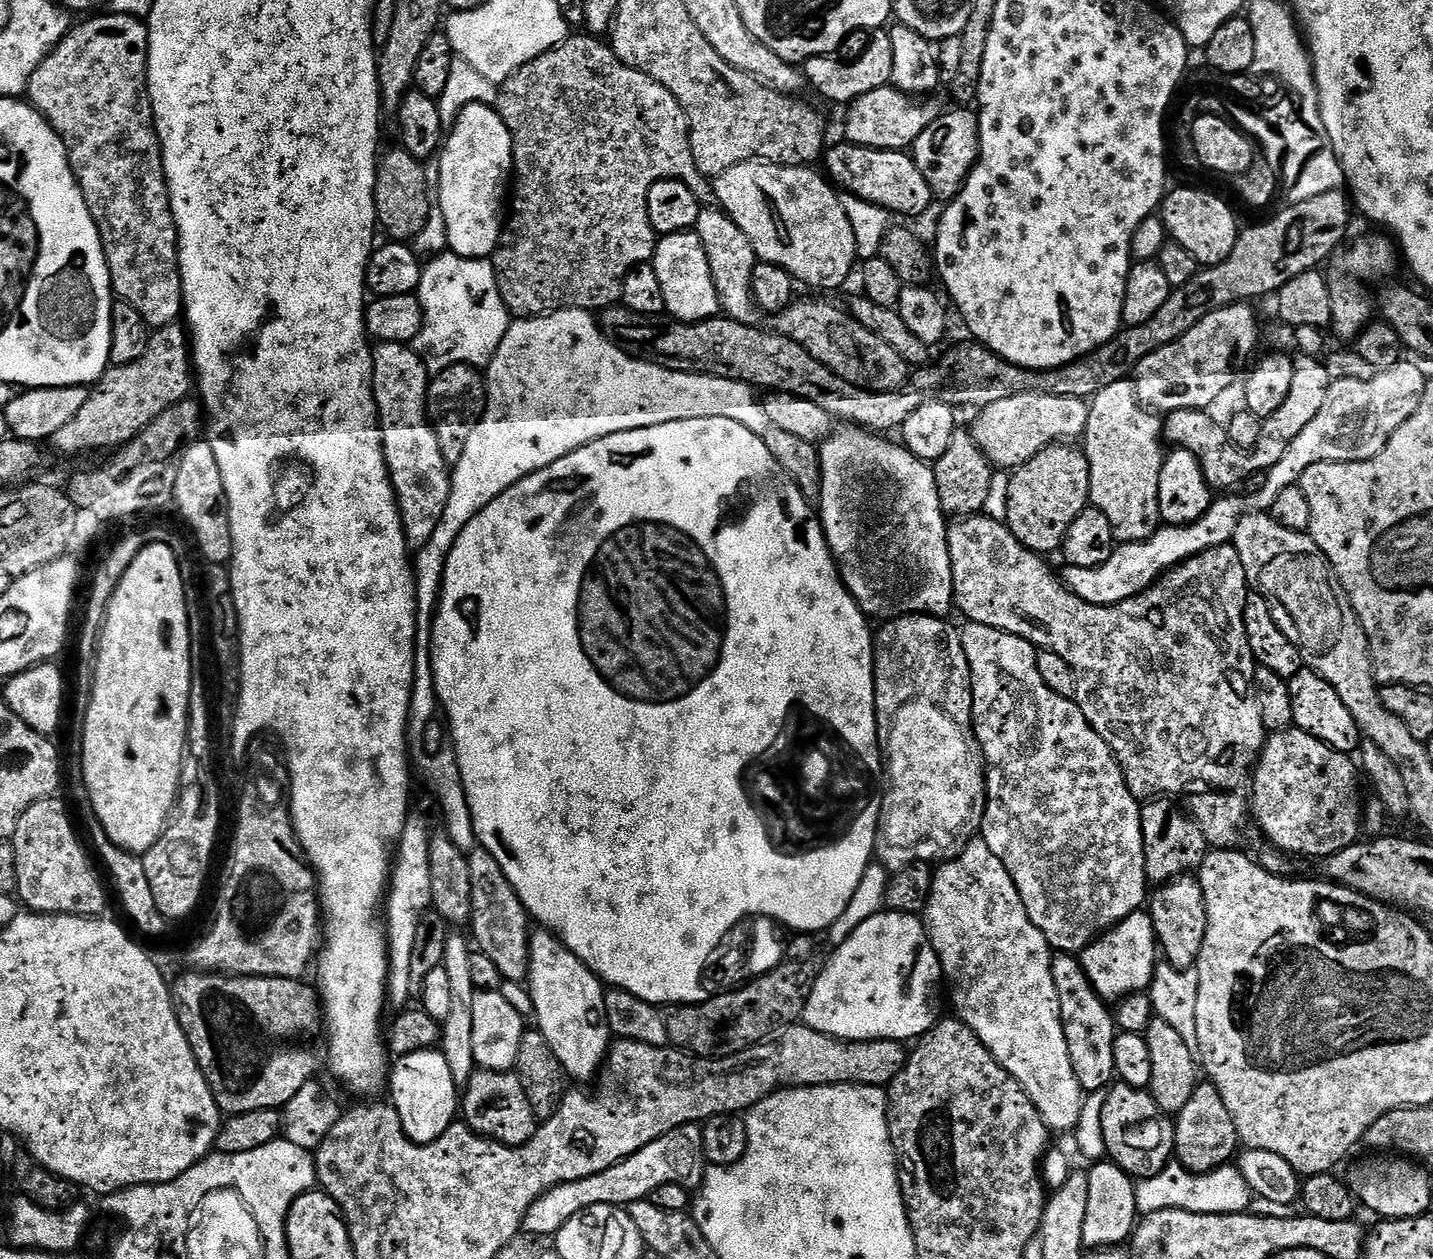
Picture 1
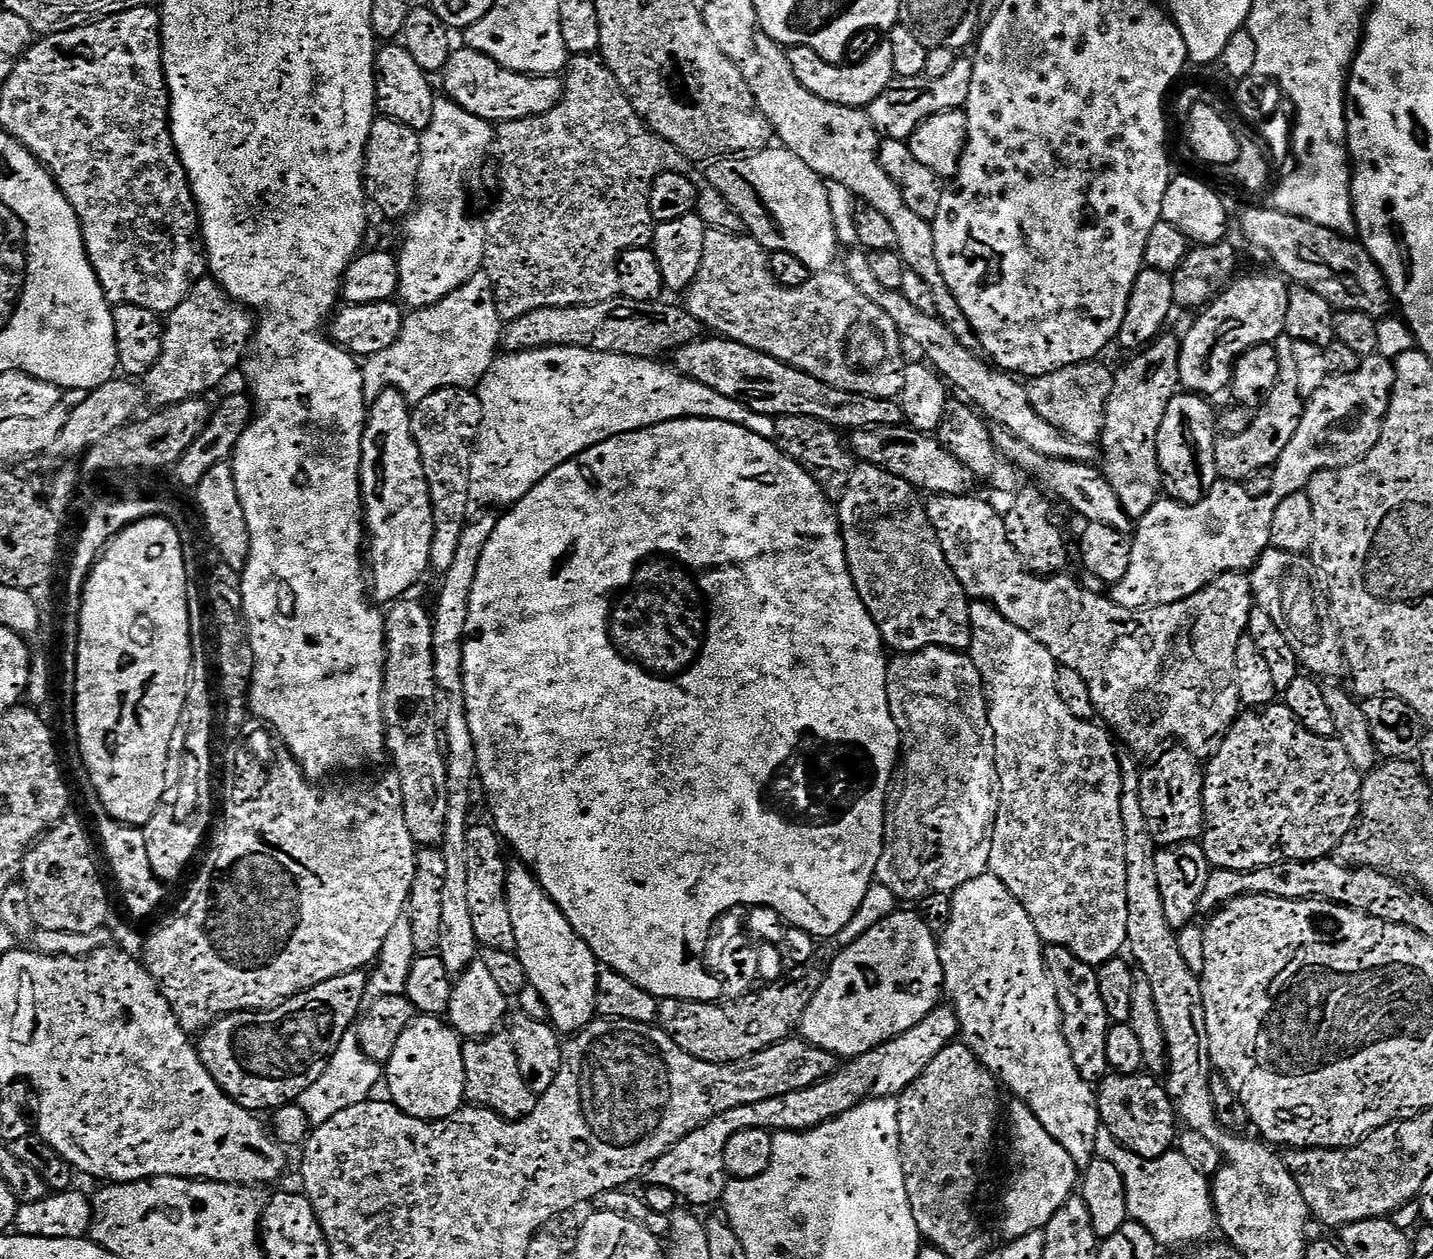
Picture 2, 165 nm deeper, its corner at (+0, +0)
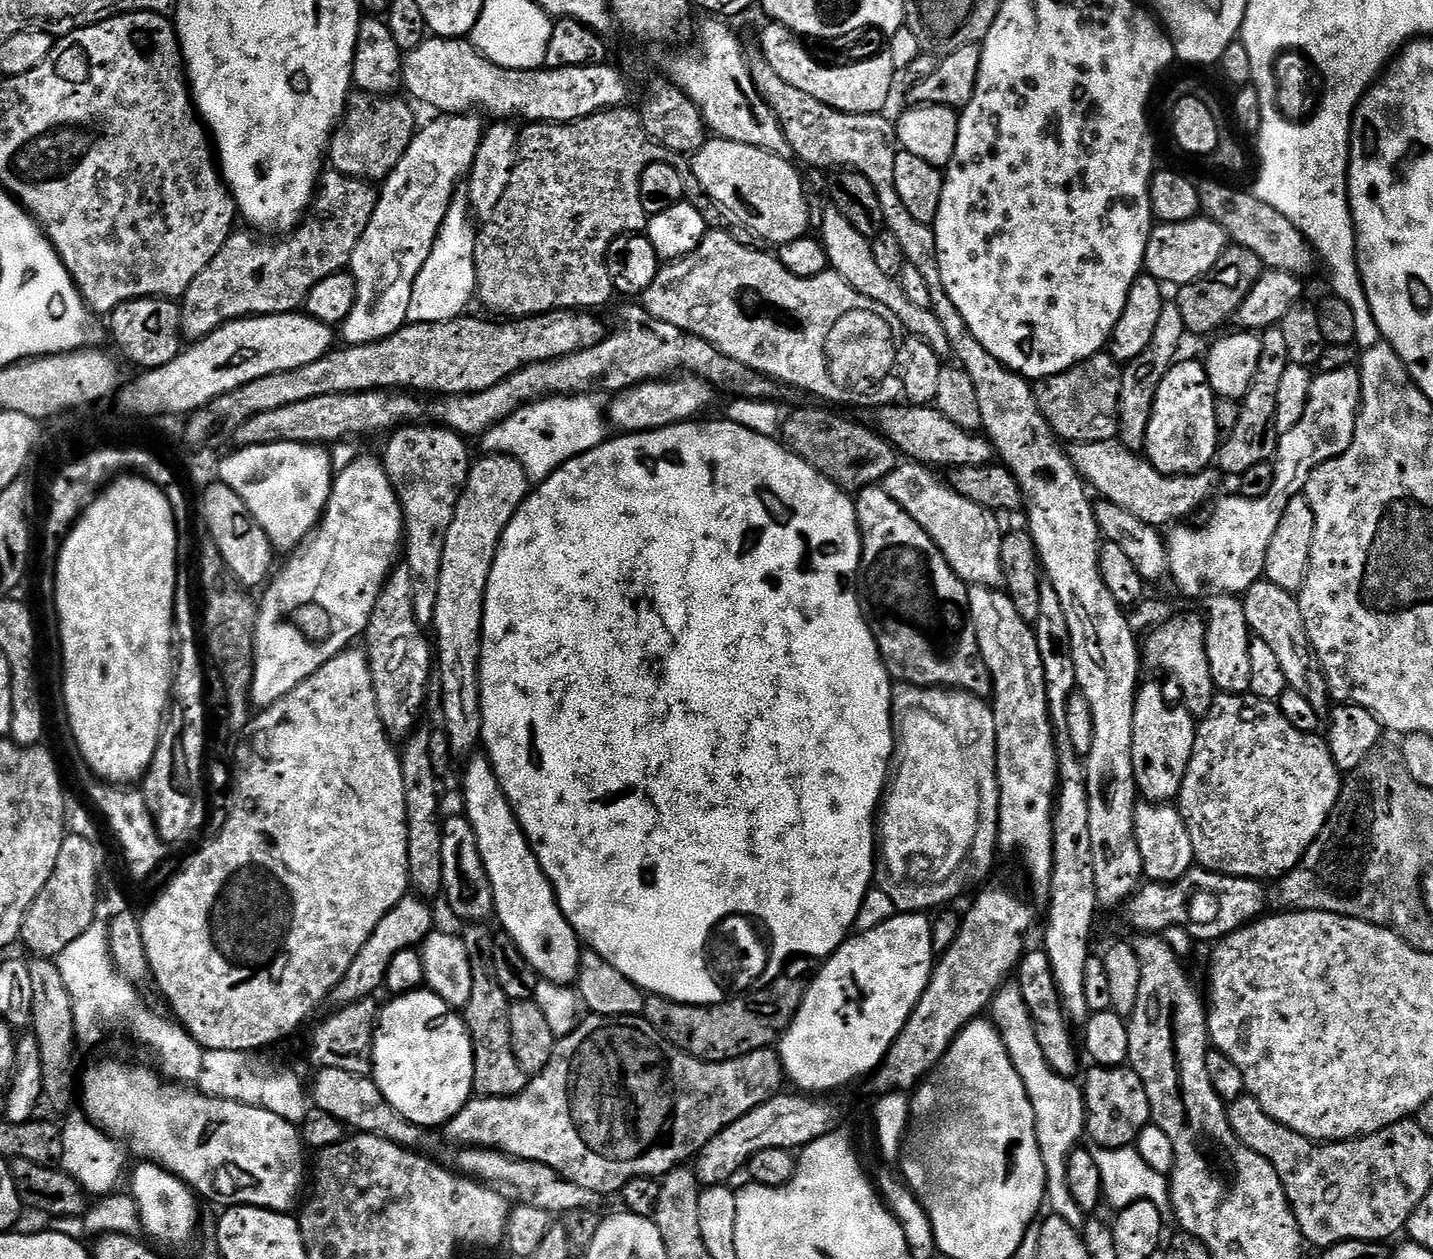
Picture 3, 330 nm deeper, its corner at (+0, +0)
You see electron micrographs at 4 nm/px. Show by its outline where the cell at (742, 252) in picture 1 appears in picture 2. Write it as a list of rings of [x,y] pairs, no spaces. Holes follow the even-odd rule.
[[[705,231],[702,246],[702,262],[698,266],[696,281],[686,290],[686,307],[690,315],[698,318],[698,322],[709,333],[717,337],[733,340],[742,346],[750,346],[767,356],[778,358],[782,363],[794,366],[838,390],[846,390],[863,396],[873,396],[890,400],[900,395],[899,371],[886,374],[888,367],[884,359],[890,355],[889,341],[886,338],[874,338],[868,328],[868,323],[874,319],[877,311],[874,303],[859,292],[854,282],[848,280],[843,271],[829,270],[809,275],[802,286],[786,288],[777,283],[768,271],[768,261],[765,249],[757,240],[747,234],[735,236],[732,232]],[[856,336],[864,338],[860,342],[852,342]],[[842,346],[860,346],[864,352],[850,352],[850,366],[842,354]]]

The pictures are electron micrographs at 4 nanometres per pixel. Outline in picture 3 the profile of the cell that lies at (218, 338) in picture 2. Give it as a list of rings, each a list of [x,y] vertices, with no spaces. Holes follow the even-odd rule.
[[[328,170],[323,173],[318,185],[310,215],[291,234],[273,239],[276,241],[271,244],[268,241],[271,239],[261,238],[251,231],[233,231],[222,250],[218,250],[218,254],[210,262],[210,266],[206,266],[206,270],[202,270],[202,274],[198,274],[198,278],[194,278],[194,282],[190,282],[190,286],[184,291],[183,335],[189,341],[195,342],[232,320],[242,320],[246,316],[273,316],[297,311],[307,301],[310,290],[314,290],[314,286],[322,282],[322,278],[330,278],[351,265],[354,246],[358,246],[374,214],[377,199],[378,188],[375,183],[362,180],[359,176],[343,176],[340,172]]]

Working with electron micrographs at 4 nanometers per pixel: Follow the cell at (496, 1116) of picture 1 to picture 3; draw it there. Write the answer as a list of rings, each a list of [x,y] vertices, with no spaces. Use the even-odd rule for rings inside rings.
[[[472,922],[462,932],[466,950],[470,954],[470,970],[472,985],[470,986],[470,1002],[464,1005],[462,1015],[468,1026],[468,1033],[476,1045],[474,1054],[474,1088],[481,1097],[517,1096],[529,1082],[528,1073],[518,1066],[518,1058],[514,1058],[514,1046],[510,1038],[510,1003],[506,990],[502,990],[502,982],[498,982],[497,967],[494,966],[494,946],[496,936],[484,922]]]

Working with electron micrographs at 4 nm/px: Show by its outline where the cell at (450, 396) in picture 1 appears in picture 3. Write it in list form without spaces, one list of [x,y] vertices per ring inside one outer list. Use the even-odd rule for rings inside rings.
[[[413,422],[402,426],[393,431],[387,440],[388,449],[382,455],[382,463],[404,512],[406,563],[415,577],[424,580],[424,584],[420,584],[420,592],[414,592],[414,598],[420,596],[420,614],[416,621],[421,626],[428,626],[436,615],[436,607],[432,605],[432,588],[438,588],[438,584],[432,584],[432,580],[440,578],[446,534],[450,530],[452,515],[456,513],[456,503],[468,481],[469,441],[432,422]]]

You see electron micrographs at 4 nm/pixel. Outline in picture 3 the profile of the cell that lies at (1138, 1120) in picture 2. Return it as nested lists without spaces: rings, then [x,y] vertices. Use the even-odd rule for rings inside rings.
[[[1128,1066],[1118,1068],[1089,1067],[1088,1077],[1082,1080],[1086,1132],[1093,1145],[1102,1148],[1126,1148],[1139,1141],[1144,1128],[1153,1123],[1151,1104],[1142,1078]]]

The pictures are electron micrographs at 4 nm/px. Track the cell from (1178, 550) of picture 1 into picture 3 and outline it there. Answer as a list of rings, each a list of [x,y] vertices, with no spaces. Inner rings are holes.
[[[1285,486],[1281,489],[1269,487],[1267,489],[1268,493],[1265,496],[1256,496],[1251,500],[1248,496],[1230,496],[1226,500],[1222,501],[1220,504],[1220,510],[1215,514],[1212,521],[1209,522],[1205,528],[1184,528],[1188,526],[1176,526],[1171,529],[1172,532],[1172,540],[1167,541],[1167,549],[1168,549],[1168,562],[1170,565],[1170,579],[1172,578],[1173,582],[1177,584],[1178,587],[1181,588],[1182,591],[1185,592],[1188,596],[1196,596],[1200,591],[1203,590],[1207,584],[1213,584],[1213,589],[1219,590],[1224,594],[1243,594],[1247,592],[1248,587],[1252,584],[1255,584],[1257,580],[1261,579],[1264,576],[1264,567],[1266,566],[1266,556],[1268,551],[1270,550],[1270,542],[1274,538],[1274,534],[1278,530],[1278,526],[1282,522],[1282,516],[1284,511],[1286,510],[1286,506],[1289,502],[1292,501],[1294,492],[1291,487]]]

